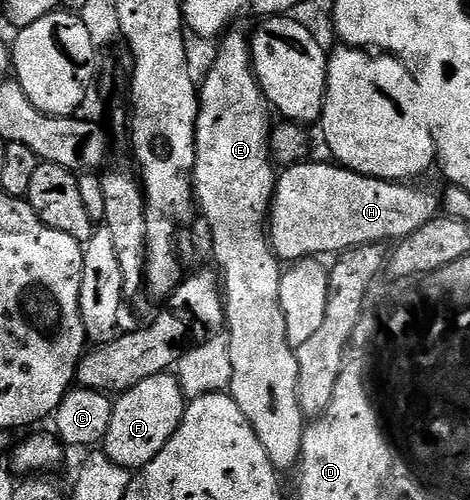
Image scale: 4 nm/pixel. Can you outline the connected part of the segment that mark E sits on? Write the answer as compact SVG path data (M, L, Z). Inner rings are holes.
M230 31L221 38L222 46L218 49L218 54L214 57L214 62L210 65L210 70L206 73L206 78L200 81L200 96L198 99L198 122L196 123L196 167L194 168L194 195L197 208L200 213L206 216L206 225L210 228L210 241L214 244L214 261L217 272L220 274L220 284L226 302L226 324L225 332L228 334L230 355L231 355L231 381L228 388L230 398L244 411L244 419L256 431L256 439L264 447L268 459L274 465L275 470L282 469L293 470L299 459L302 457L302 436L304 434L304 418L300 399L298 398L298 355L296 349L289 345L286 338L285 321L282 314L280 303L280 285L281 277L284 272L278 257L271 249L268 240L268 214L270 212L270 203L274 199L274 186L276 184L276 162L272 156L270 139L272 136L272 124L270 125L270 113L272 106L266 97L262 94L262 89L258 86L258 80L254 74L254 66L250 64L250 42L247 34L234 33Z

